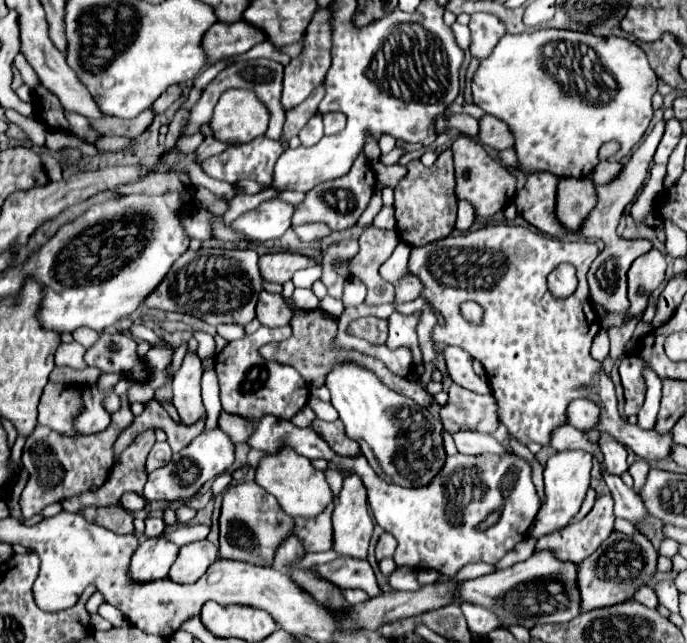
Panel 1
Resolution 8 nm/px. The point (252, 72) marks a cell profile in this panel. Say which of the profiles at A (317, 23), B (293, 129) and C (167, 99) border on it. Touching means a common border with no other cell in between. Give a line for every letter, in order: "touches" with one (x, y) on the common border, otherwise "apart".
A: touches (281, 89)
B: touches (282, 126)
C: apart

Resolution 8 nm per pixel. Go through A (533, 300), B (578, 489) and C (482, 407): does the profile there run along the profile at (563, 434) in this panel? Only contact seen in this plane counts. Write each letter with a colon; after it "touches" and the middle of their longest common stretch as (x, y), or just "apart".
A: touches (556, 430)
B: touches (577, 449)
C: apart

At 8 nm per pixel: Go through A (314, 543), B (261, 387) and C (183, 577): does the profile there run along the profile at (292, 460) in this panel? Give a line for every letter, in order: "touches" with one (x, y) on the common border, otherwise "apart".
A: touches (315, 515)
B: apart
C: apart

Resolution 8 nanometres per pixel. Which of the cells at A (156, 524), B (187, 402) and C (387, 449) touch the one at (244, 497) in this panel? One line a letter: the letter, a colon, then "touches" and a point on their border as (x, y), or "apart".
A: apart
B: apart
C: apart

